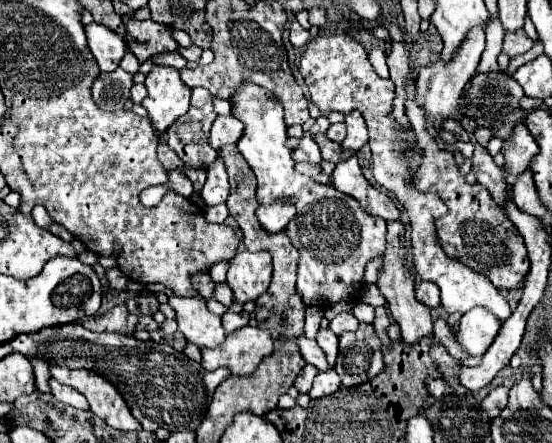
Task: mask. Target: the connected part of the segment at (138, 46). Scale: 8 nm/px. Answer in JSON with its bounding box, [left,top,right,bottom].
[123,17,179,63]

